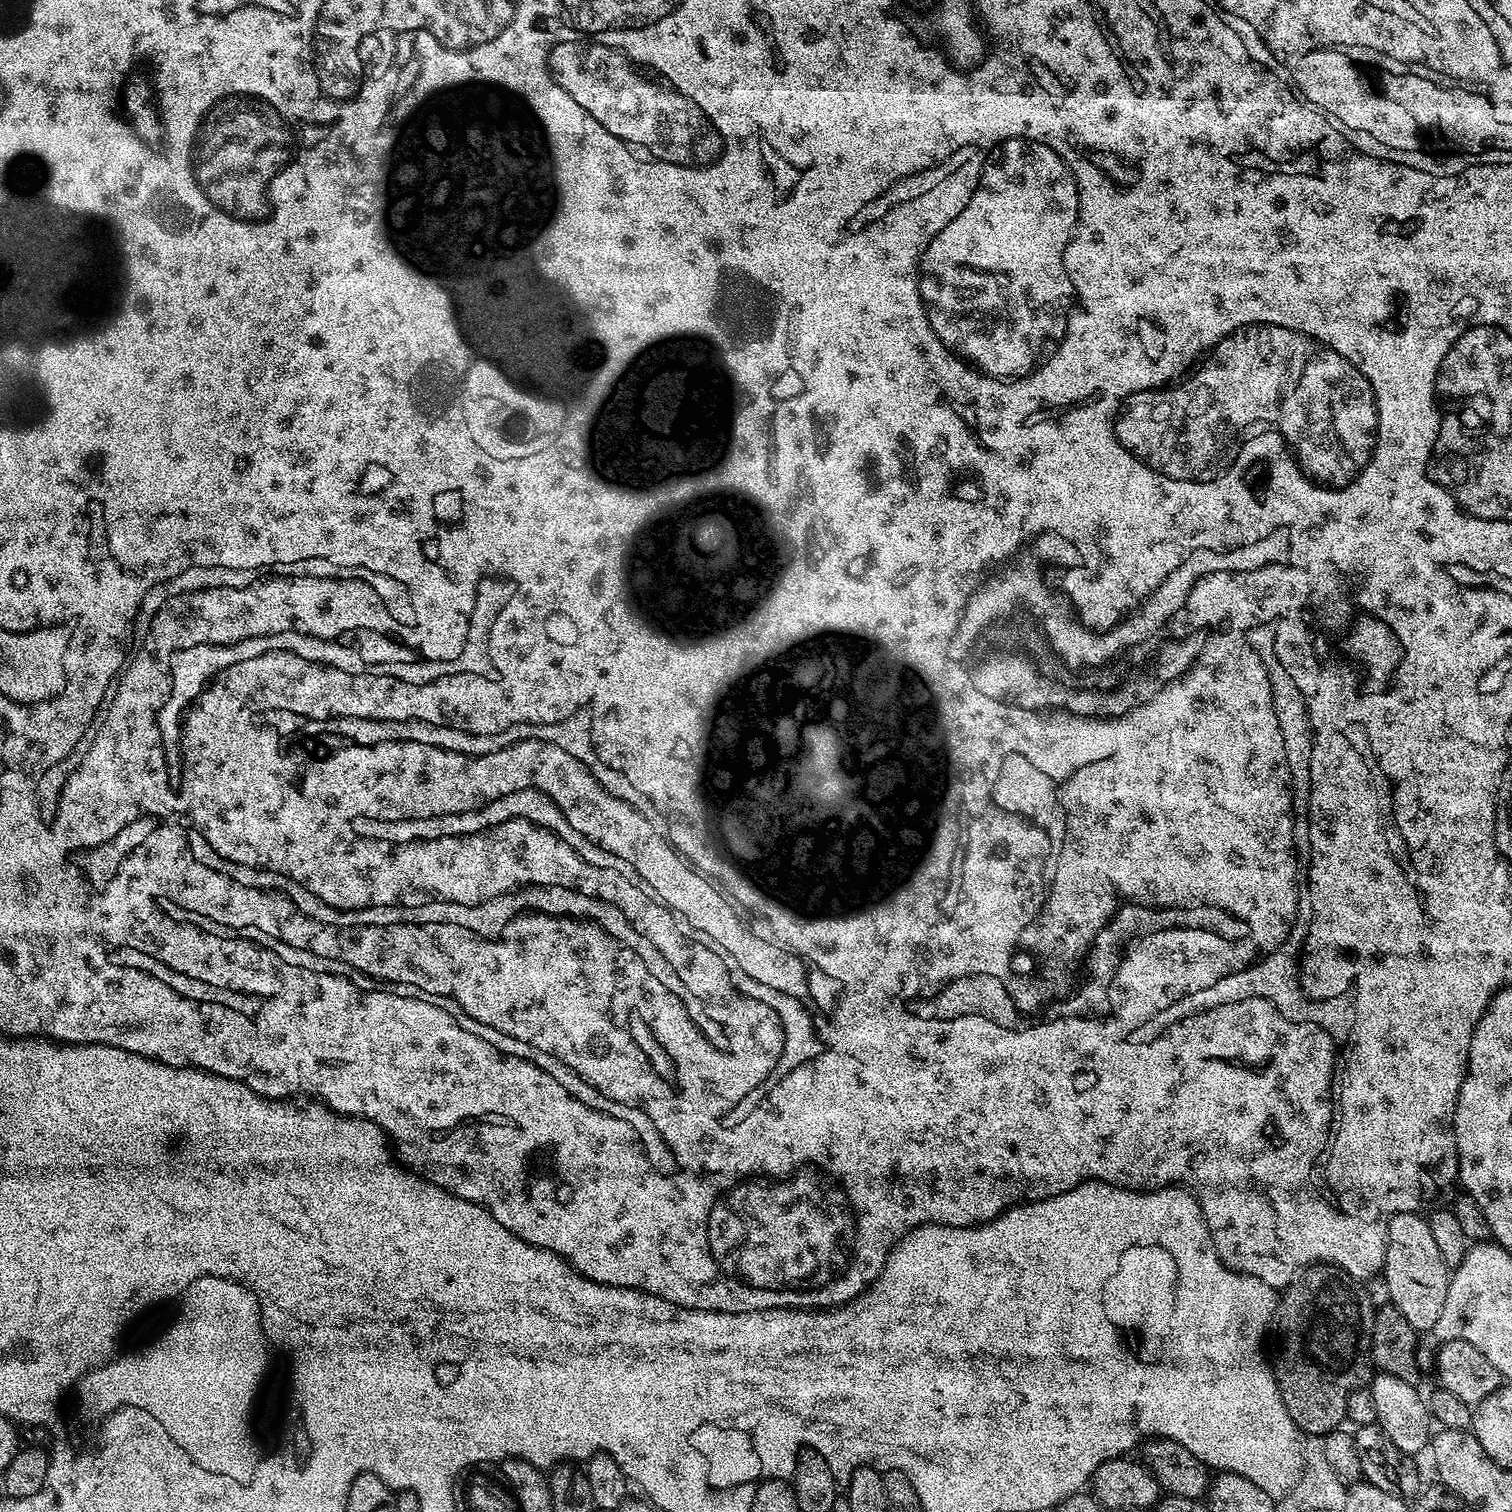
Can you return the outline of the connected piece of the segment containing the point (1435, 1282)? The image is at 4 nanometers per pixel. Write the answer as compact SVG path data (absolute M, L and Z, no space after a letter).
M1399 1212L1388 1217L1388 1241L1386 1242L1386 1258L1384 1259L1384 1270L1382 1281L1384 1288L1388 1291L1387 1299L1398 1310L1402 1310L1402 1318L1414 1326L1418 1334L1431 1333L1434 1322L1438 1322L1438 1314L1442 1314L1442 1305L1446 1302L1448 1293L1448 1281L1450 1270L1446 1262L1442 1262L1442 1253L1430 1234L1427 1215L1420 1212Z

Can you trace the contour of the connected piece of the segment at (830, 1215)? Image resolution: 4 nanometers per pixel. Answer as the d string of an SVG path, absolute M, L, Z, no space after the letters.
M800 1160L800 1164L792 1164L789 1177L740 1172L732 1189L712 1196L712 1204L708 1204L708 1216L704 1216L704 1248L708 1248L712 1268L716 1268L716 1272L720 1272L728 1284L740 1284L740 1288L752 1288L752 1292L776 1292L776 1296L788 1296L788 1292L792 1292L792 1296L800 1296L800 1308L808 1310L808 1296L816 1296L816 1292L832 1288L836 1280L848 1280L848 1272L852 1272L852 1264L856 1264L856 1252L860 1252L860 1212L856 1212L856 1196L848 1192L844 1172L832 1172L832 1168L828 1168L828 1164L820 1164L820 1160Z

